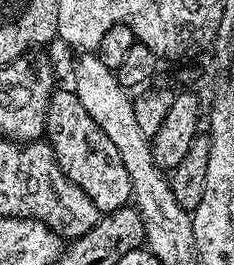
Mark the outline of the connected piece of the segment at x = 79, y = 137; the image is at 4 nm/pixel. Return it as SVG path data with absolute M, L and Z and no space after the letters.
M55 89L47 106L45 141L50 143L54 159L59 168L83 190L96 204L103 215L120 209L131 201L128 171L124 168L124 160L120 160L120 152L112 145L112 140L100 132L100 124L84 112L84 104L75 96L73 89Z

